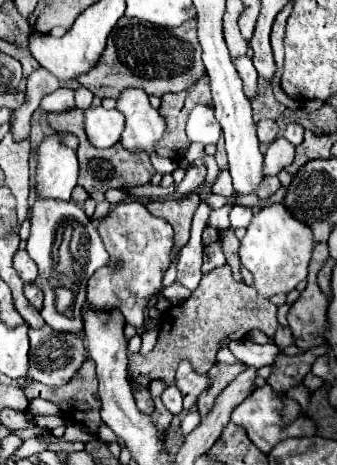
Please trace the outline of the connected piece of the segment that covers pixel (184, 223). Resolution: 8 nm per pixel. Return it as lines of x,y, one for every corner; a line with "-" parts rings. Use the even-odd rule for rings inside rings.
196,194
182,196
182,198
170,198
170,200
152,200
152,202
146,204
148,212
152,212
154,216
160,216
164,220
168,220
172,224
172,228
174,228
176,244
174,244
172,258
176,256
176,252
188,240
190,226
192,226
192,216
194,216
198,204
200,204
200,198

